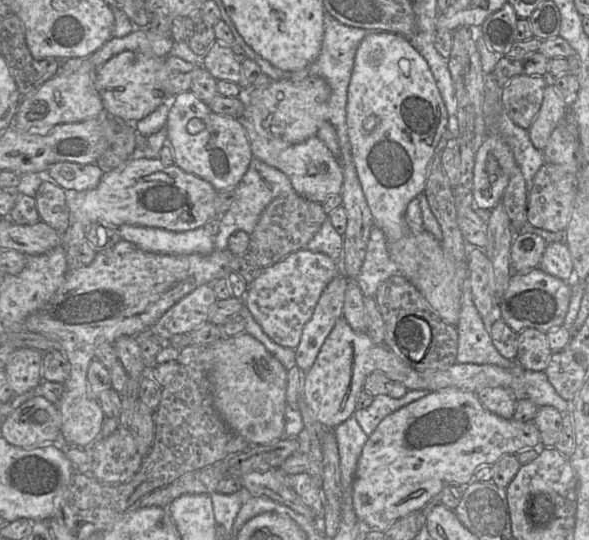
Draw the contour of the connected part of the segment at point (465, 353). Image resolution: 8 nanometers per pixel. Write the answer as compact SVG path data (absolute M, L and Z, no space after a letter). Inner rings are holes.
M466 253L466 277L462 283L461 312L460 312L459 321L455 327L458 332L458 347L457 347L457 356L456 356L457 363L492 364L505 369L511 369L516 366L520 366L517 360L509 360L504 358L495 348L491 339L490 331L488 331L485 328L482 318L473 303L471 285L470 285L470 280L468 278L467 253Z

